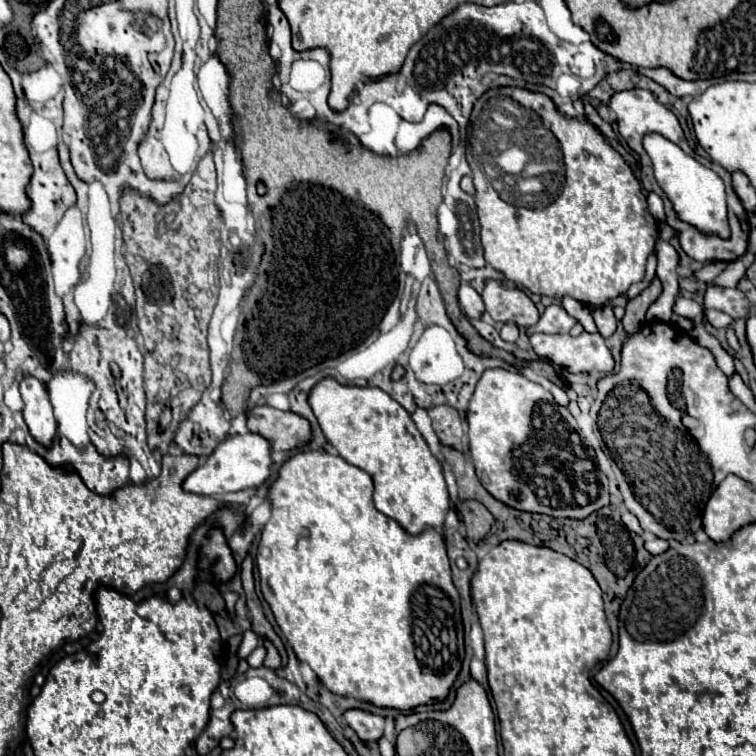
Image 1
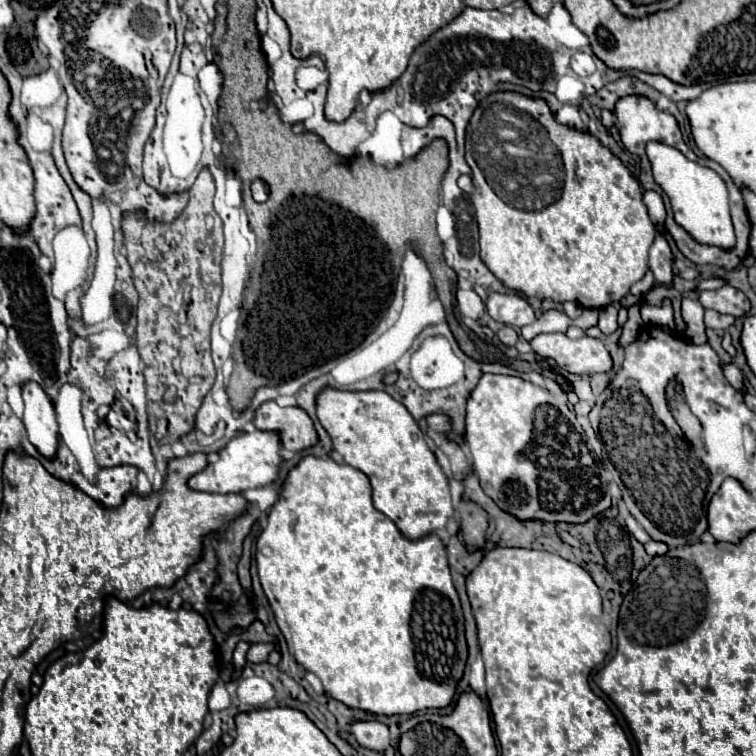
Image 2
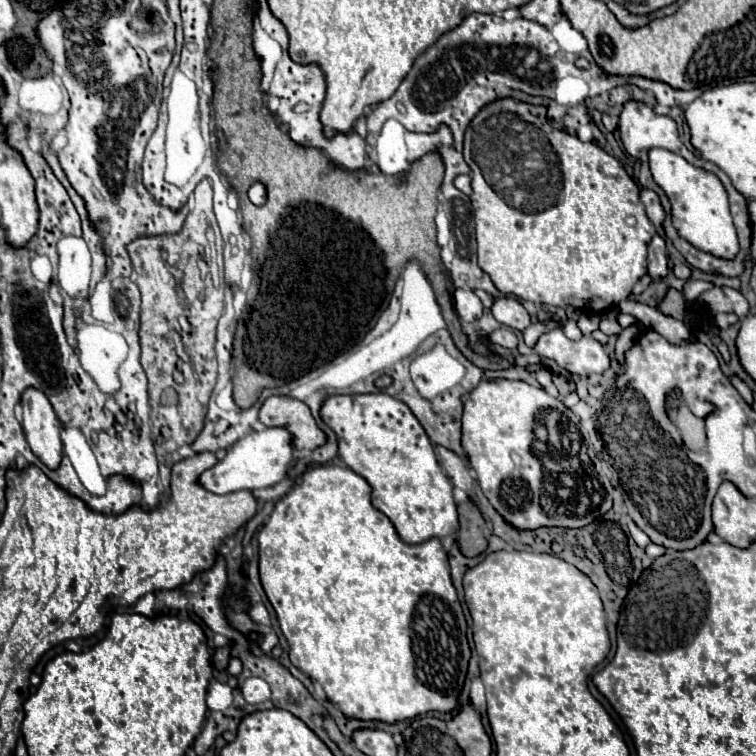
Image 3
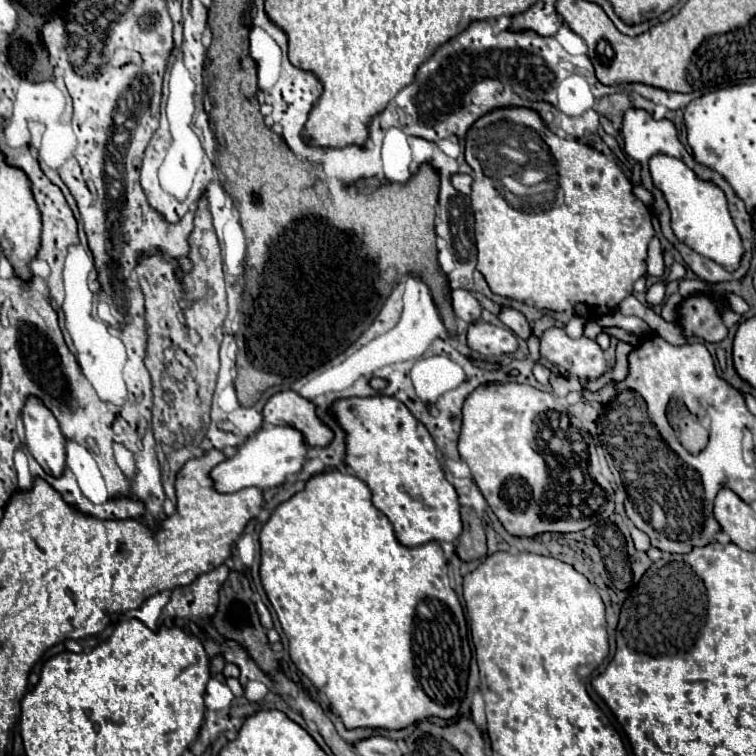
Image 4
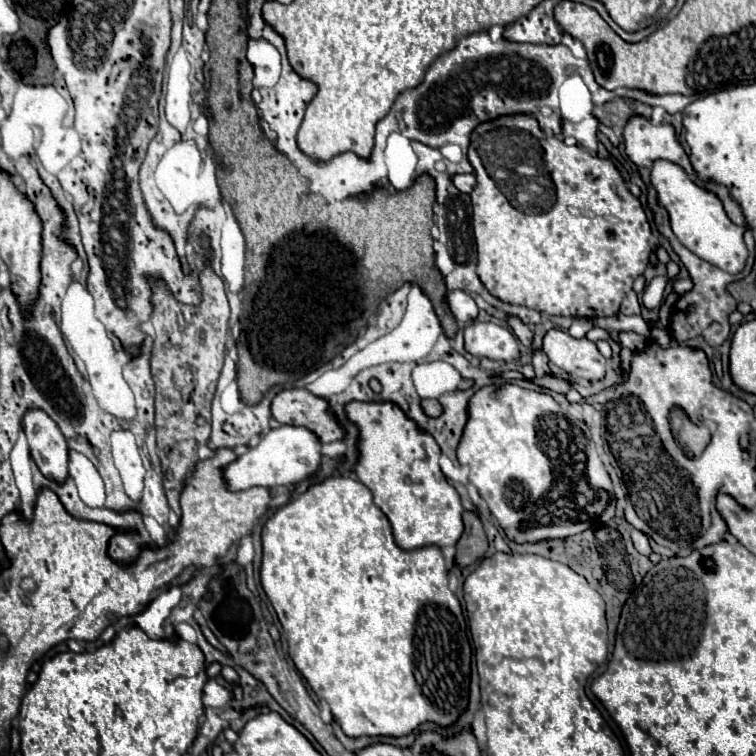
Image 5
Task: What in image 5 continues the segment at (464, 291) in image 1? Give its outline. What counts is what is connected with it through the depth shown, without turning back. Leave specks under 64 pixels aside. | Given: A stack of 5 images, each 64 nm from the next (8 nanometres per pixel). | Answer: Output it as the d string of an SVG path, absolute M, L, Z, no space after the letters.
M452 290L452 292L448 292L448 306L450 306L450 310L452 310L452 314L454 314L454 318L458 322L472 324L474 318L478 316L476 302L464 290Z

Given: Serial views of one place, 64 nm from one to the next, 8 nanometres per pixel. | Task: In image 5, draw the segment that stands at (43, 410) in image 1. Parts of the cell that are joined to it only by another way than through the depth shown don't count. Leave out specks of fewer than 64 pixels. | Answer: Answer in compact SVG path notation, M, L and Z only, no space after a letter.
M26 412L24 432L40 472L54 482L64 482L68 478L68 444L54 420L46 412Z

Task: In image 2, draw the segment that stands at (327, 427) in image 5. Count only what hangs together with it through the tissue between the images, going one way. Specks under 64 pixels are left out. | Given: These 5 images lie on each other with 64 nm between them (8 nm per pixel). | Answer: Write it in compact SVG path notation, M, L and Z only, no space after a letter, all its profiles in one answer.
M268 400L256 410L254 424L260 430L276 430L282 436L284 448L292 452L302 452L318 442L314 422L300 406L282 408L274 400Z

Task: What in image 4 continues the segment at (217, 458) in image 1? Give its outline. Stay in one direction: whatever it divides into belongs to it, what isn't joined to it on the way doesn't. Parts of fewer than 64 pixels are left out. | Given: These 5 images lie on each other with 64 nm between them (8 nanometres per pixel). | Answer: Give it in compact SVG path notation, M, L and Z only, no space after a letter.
M268 426L260 432L256 432L256 436L250 436L250 440L246 440L240 446L238 454L232 458L226 458L222 464L218 464L210 476L212 476L218 492L238 492L248 486L256 486L262 490L282 486L288 476L292 476L292 474L296 476L302 472L304 464L308 462L308 450L310 450L310 446L306 444L304 434L298 432L296 428Z

